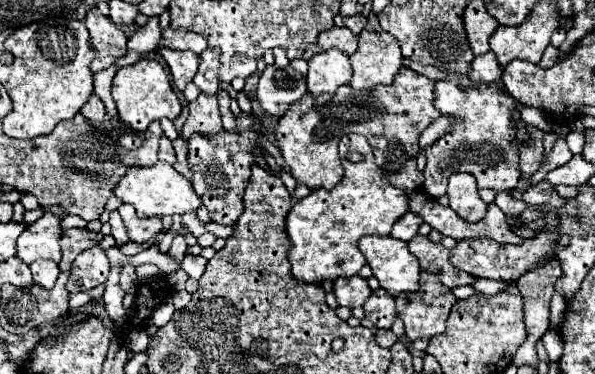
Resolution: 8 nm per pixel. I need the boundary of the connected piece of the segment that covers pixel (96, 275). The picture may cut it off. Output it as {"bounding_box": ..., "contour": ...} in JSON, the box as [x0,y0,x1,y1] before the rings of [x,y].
{"bounding_box":[68,247,108,293],"contour":[[[92,247],[86,253],[80,253],[70,269],[70,279],[68,279],[68,291],[76,293],[76,291],[88,291],[96,285],[106,283],[108,279],[108,257],[104,253],[104,249],[100,247]]]}

